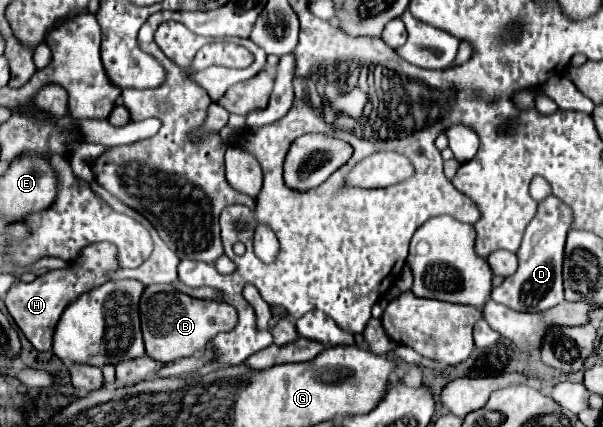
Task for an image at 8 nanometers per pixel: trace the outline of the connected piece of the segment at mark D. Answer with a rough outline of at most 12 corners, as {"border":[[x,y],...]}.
{"border":[[538,202],[518,270],[490,298],[518,312],[564,300],[562,262],[572,212]]}

